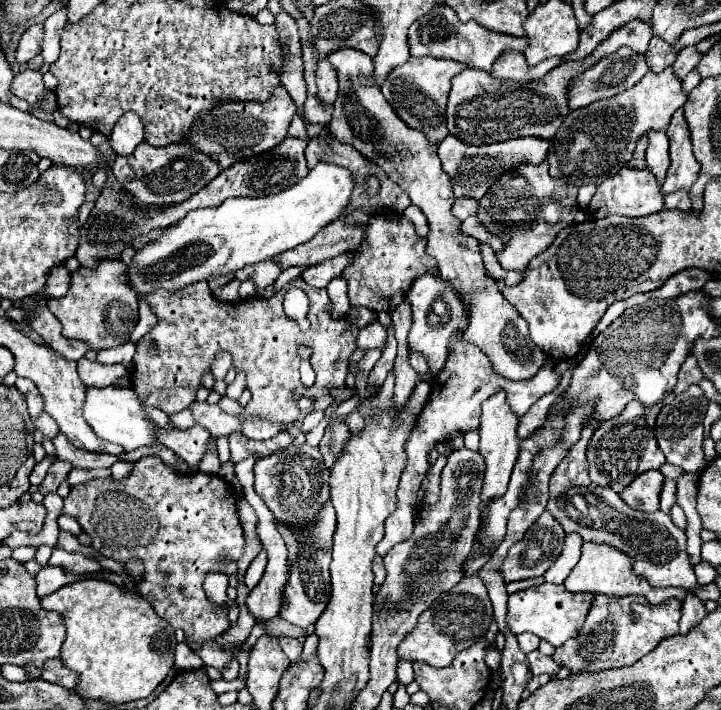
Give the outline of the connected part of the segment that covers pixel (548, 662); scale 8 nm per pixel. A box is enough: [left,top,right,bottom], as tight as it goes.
[527,650,559,676]

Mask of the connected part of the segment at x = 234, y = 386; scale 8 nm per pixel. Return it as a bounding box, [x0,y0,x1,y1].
[226,372,246,400]

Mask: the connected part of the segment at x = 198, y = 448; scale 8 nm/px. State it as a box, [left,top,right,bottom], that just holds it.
[159,426,213,470]

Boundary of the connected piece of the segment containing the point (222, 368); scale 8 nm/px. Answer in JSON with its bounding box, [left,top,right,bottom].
[211,352,231,380]

